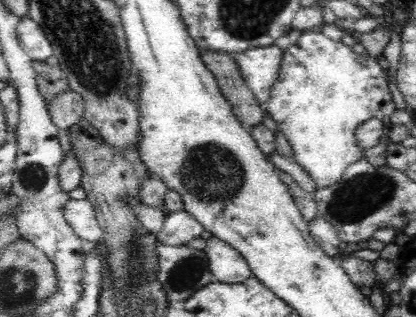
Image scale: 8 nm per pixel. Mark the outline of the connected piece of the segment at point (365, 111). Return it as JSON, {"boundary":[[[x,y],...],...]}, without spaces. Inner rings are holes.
{"boundary":[[[311,30],[302,31],[296,44],[283,50],[279,77],[273,84],[269,101],[264,109],[266,114],[272,116],[284,136],[292,147],[293,161],[299,164],[308,176],[314,181],[316,188],[330,188],[338,182],[344,170],[362,156],[372,166],[386,165],[386,152],[388,144],[393,142],[387,138],[393,125],[390,116],[396,110],[396,104],[388,89],[387,70],[378,65],[377,57],[368,54],[359,55],[352,51],[352,47],[342,41],[336,42],[324,33]],[[369,118],[378,118],[383,122],[385,136],[375,146],[362,151],[358,147],[354,132],[356,127]]]}

